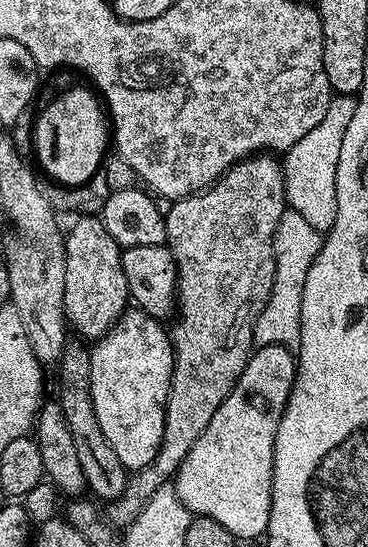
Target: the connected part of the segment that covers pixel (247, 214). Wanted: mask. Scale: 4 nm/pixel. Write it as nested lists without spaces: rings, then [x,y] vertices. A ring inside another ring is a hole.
[[[269,153],[250,155],[248,159],[234,163],[216,183],[196,195],[176,200],[170,207],[173,208],[165,211],[165,237],[168,249],[177,262],[177,324],[171,327],[173,376],[165,406],[159,453],[155,453],[144,469],[132,472],[123,493],[108,504],[107,518],[118,529],[128,529],[135,517],[139,517],[143,505],[151,501],[151,493],[166,486],[176,476],[183,457],[191,453],[191,445],[199,441],[199,433],[207,429],[211,417],[215,417],[215,409],[219,409],[231,389],[235,389],[255,350],[253,330],[259,313],[263,313],[271,297],[275,281],[275,229],[279,225],[279,217],[283,217],[287,209],[282,160]]]

